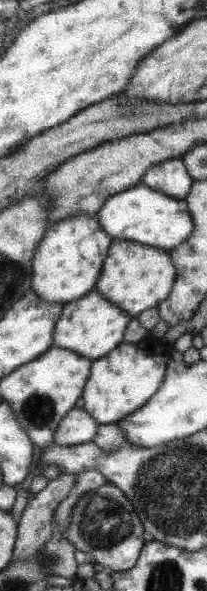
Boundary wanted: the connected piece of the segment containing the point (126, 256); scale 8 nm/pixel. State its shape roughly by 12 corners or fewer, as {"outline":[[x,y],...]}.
{"outline":[[112,239],[95,289],[136,314],[172,292],[169,252]]}

